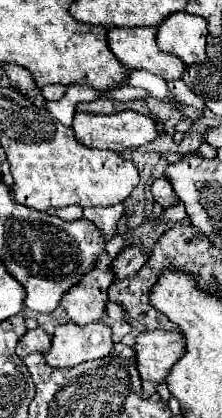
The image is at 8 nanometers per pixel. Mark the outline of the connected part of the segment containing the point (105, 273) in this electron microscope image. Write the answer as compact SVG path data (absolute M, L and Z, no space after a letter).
M120 234L108 240L102 258L98 258L98 268L94 268L90 276L84 276L62 298L62 306L66 308L66 314L74 324L104 320L106 304L108 304L108 286L114 280L114 274L108 270L108 266L118 256L122 246L124 246L124 238Z

